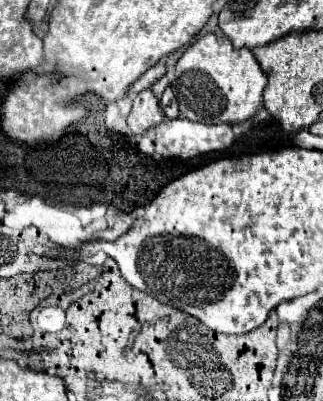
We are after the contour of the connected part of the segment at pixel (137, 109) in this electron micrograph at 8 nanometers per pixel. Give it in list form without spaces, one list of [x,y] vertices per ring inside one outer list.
[[[150,89],[140,91],[132,101],[132,111],[128,115],[128,127],[142,135],[146,129],[156,127],[164,119],[164,113],[158,107],[158,99],[152,95]]]

